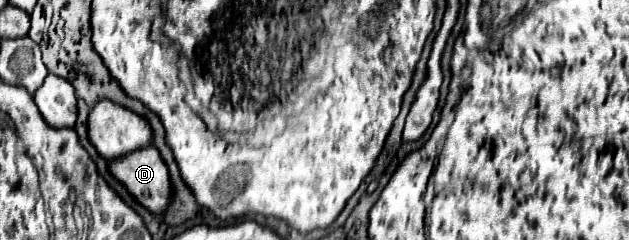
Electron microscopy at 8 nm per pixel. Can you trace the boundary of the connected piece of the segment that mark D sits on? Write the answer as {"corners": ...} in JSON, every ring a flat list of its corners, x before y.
{"corners":[[146,146,140,150,134,150,132,154,108,160,108,170,110,174,120,180,126,190,138,200,138,204,142,204,146,210,150,210,152,214,162,214,170,202,170,178,168,178,168,168,162,162,160,154,156,148]]}

